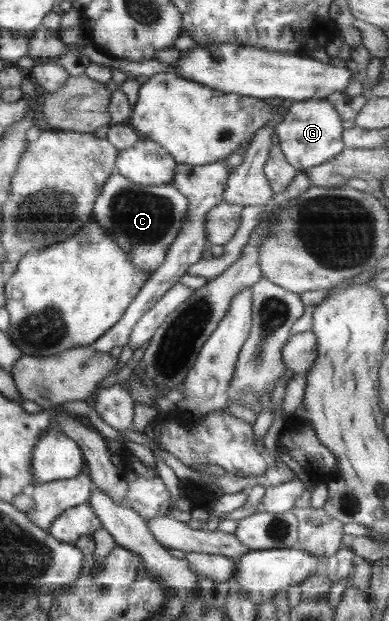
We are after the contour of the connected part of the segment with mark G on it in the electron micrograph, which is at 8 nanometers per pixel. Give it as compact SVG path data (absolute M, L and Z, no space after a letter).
M325 98L295 101L275 128L275 133L280 139L278 147L286 160L297 170L307 170L311 166L322 164L336 157L342 150L345 150L343 144L345 129L342 122L334 106Z

